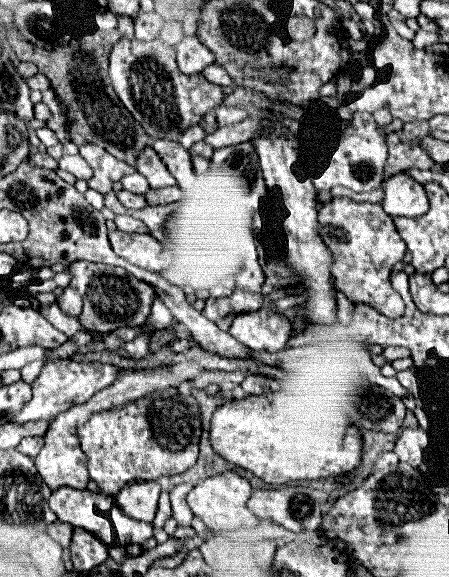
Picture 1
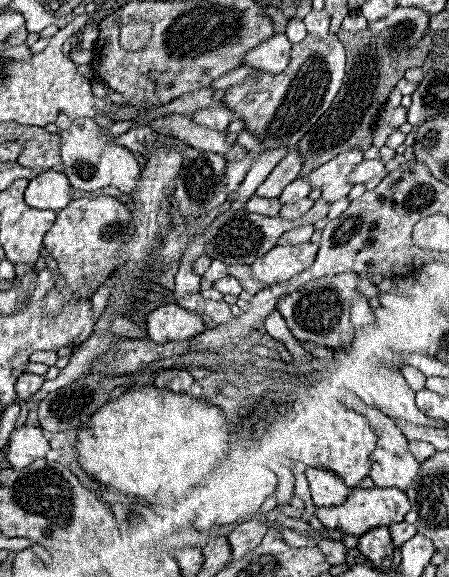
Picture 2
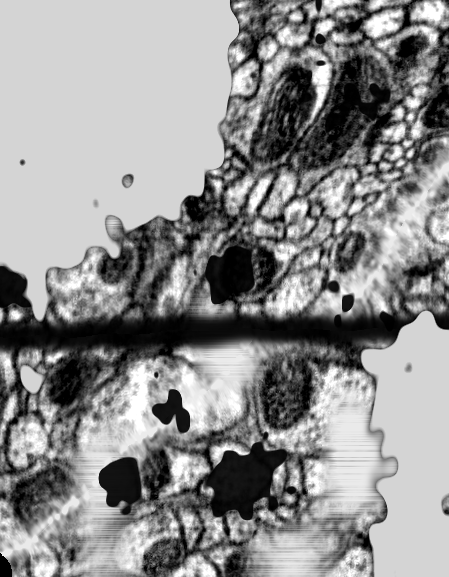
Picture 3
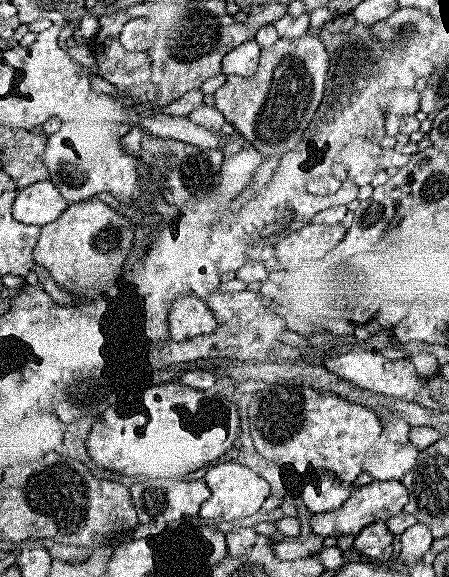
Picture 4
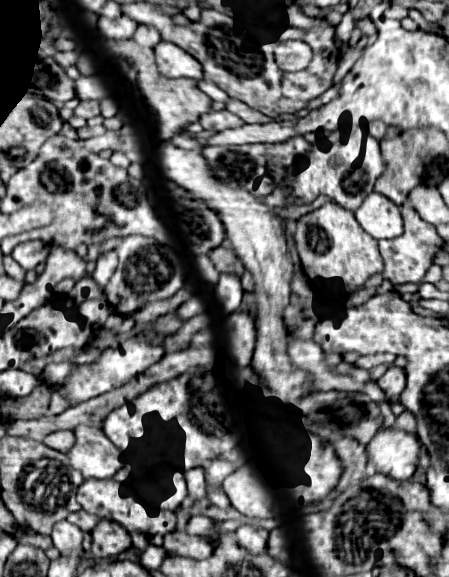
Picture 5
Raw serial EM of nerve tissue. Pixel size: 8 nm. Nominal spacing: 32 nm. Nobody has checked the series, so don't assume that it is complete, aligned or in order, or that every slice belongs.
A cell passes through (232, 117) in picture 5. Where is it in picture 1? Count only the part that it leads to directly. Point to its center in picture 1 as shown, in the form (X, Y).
(228, 116)

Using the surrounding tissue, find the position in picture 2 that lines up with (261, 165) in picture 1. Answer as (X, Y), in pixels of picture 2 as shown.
(179, 173)

